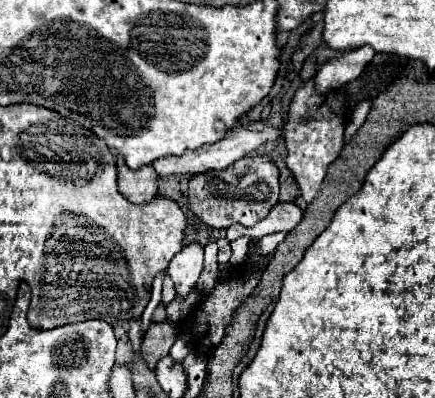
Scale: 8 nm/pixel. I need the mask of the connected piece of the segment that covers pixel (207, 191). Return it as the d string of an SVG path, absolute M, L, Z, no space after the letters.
M246 156L226 170L196 174L188 182L190 210L212 228L228 228L234 222L252 226L278 202L278 166L268 156Z

